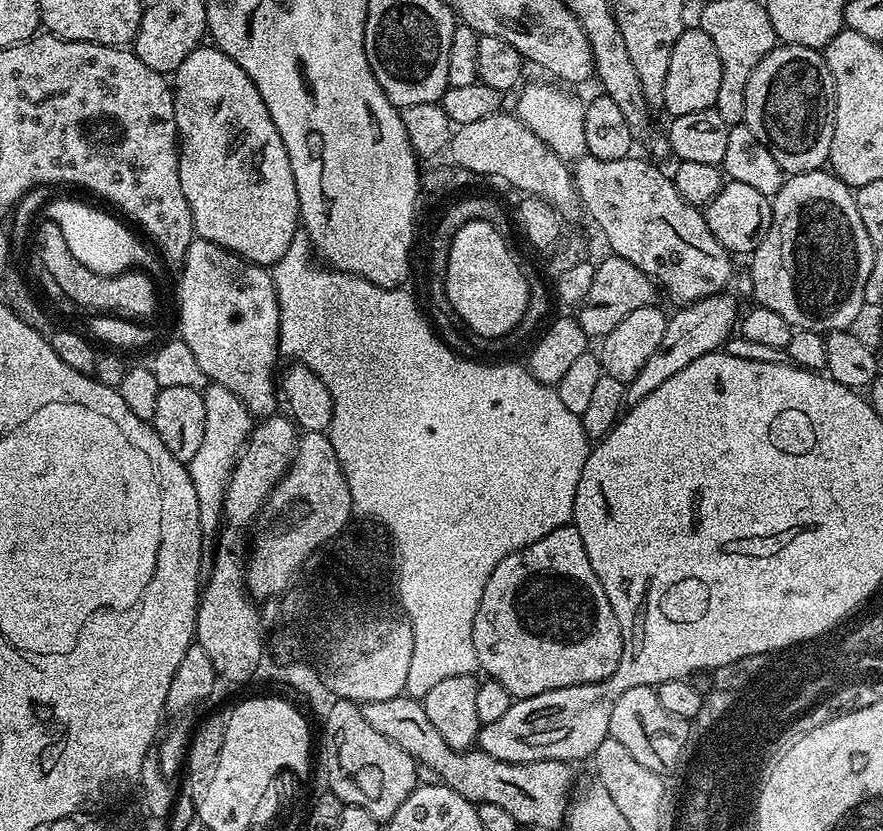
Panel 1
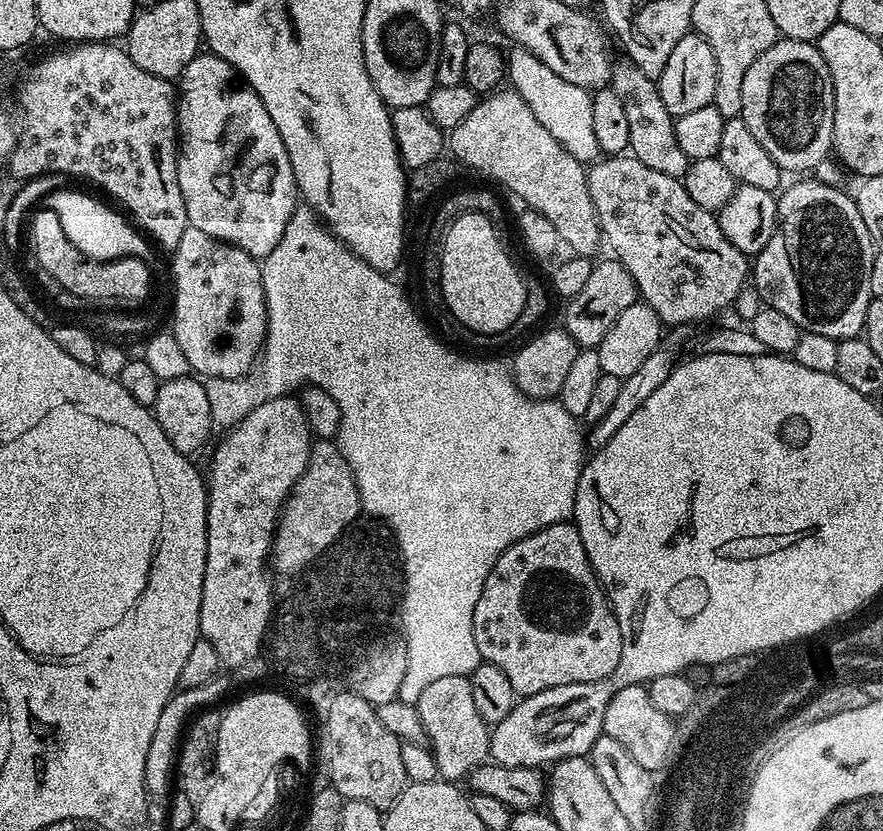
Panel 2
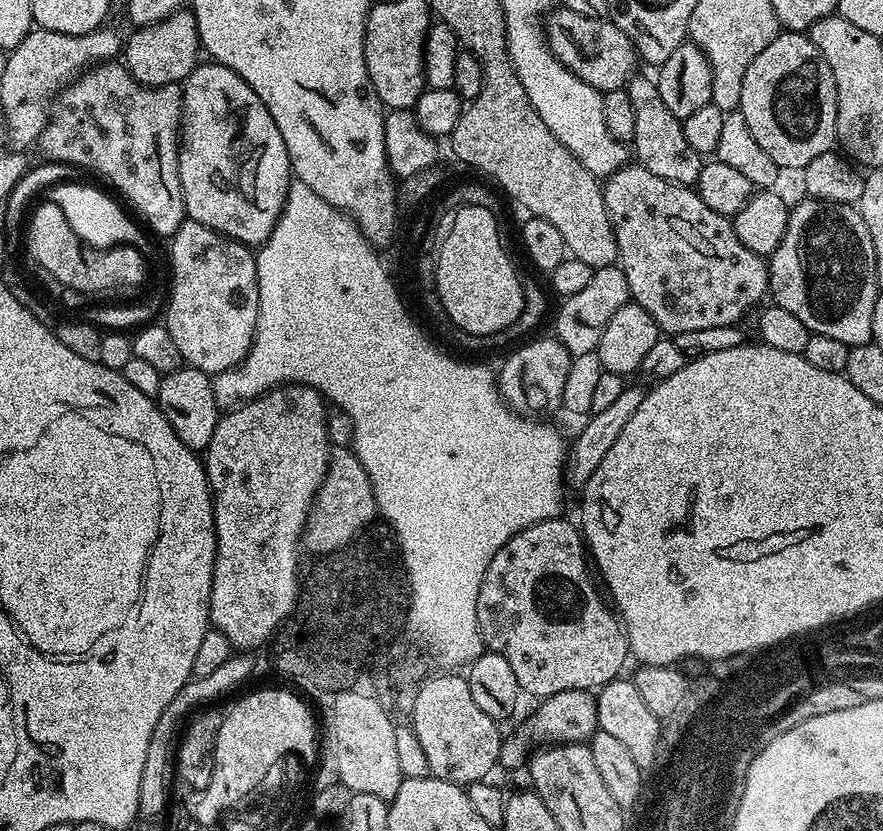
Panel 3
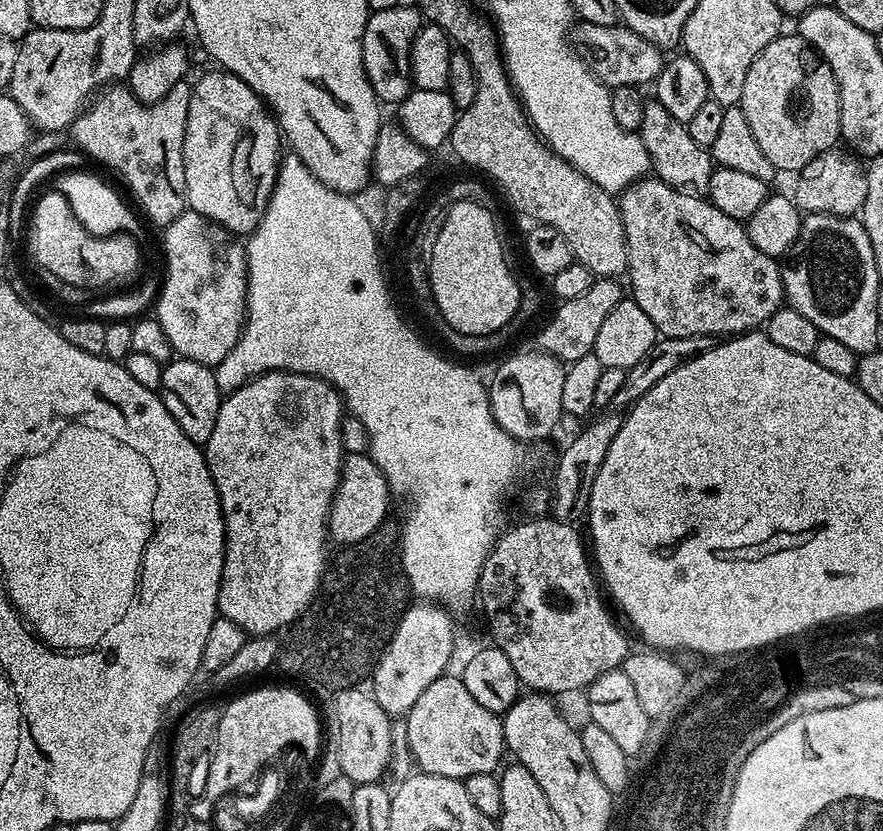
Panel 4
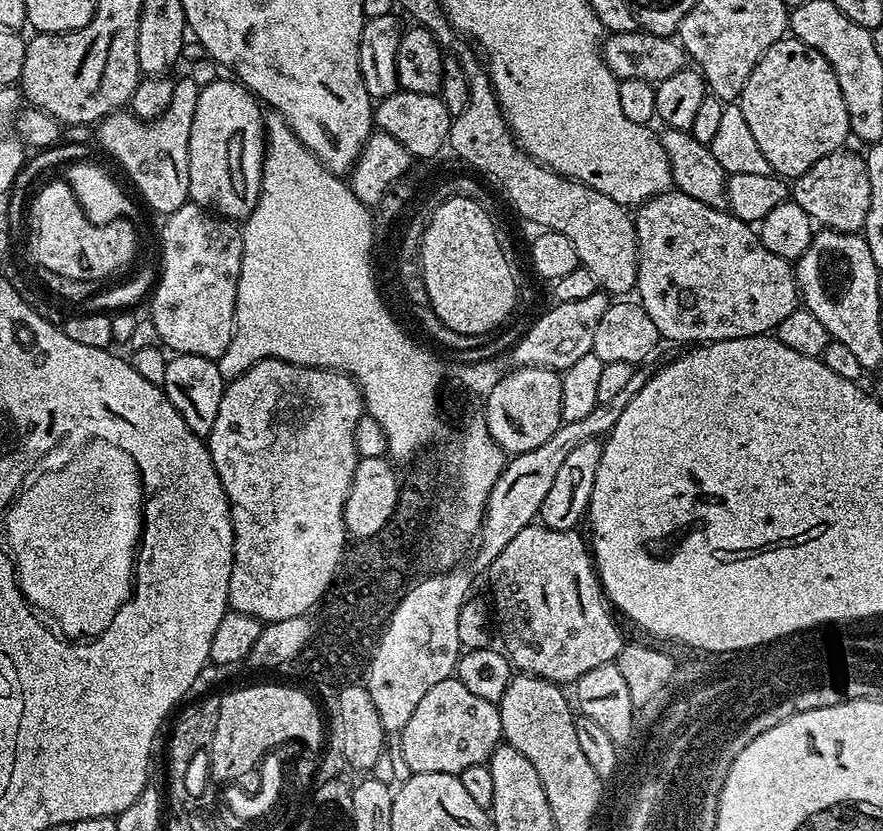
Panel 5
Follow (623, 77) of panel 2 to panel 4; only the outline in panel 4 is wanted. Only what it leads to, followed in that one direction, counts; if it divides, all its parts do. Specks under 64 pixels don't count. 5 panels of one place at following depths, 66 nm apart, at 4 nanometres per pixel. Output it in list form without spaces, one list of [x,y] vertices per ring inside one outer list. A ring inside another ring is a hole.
[[[652,98],[645,103],[642,110],[642,126],[638,134],[646,146],[646,154],[652,163],[651,171],[655,179],[691,196],[704,196],[707,193],[714,167],[712,154],[709,149],[698,146],[694,138],[690,138],[685,121],[674,118],[674,114],[666,110],[666,106]]]

